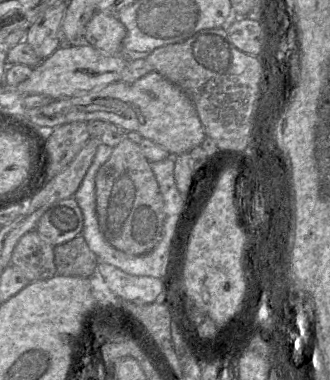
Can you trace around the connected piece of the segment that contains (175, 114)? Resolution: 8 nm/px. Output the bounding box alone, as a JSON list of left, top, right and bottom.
[25,71,206,156]

